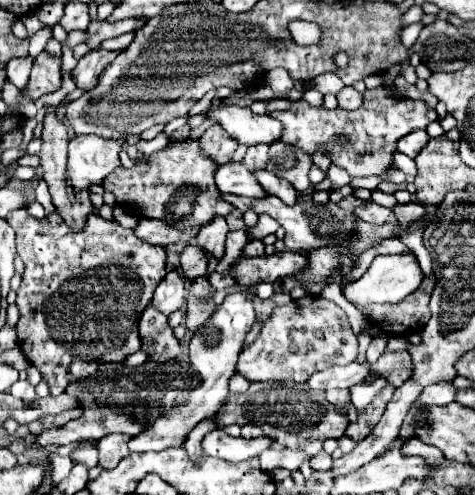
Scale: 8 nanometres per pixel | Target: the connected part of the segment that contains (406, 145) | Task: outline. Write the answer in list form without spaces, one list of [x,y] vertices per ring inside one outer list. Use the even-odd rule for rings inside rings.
[[[414,130],[410,134],[406,134],[402,140],[398,140],[398,150],[410,158],[414,158],[430,140],[430,136],[426,134],[426,130]]]

